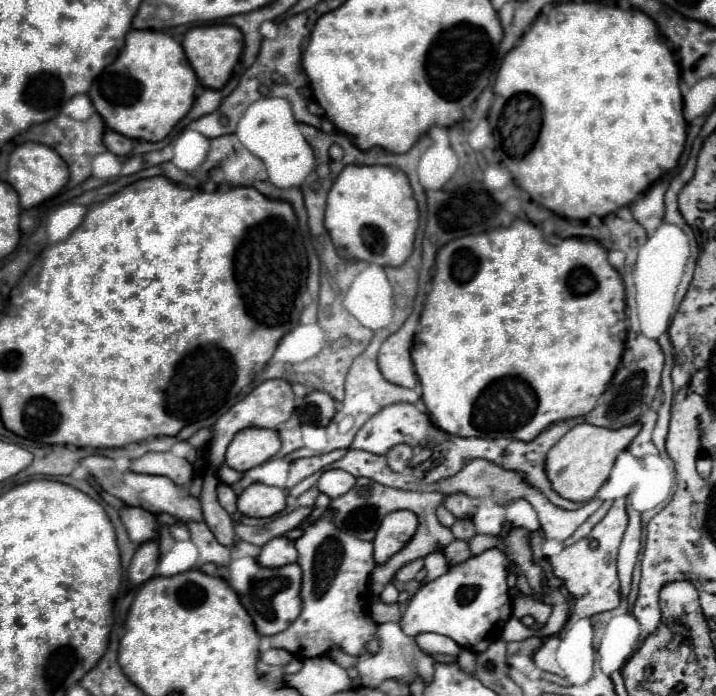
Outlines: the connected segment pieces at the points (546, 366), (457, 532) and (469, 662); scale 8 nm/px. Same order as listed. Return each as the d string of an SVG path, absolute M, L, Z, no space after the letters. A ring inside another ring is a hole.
M516 219L510 227L492 229L480 235L466 235L444 245L436 255L436 267L432 277L432 291L426 297L424 311L420 315L420 329L414 337L412 363L422 385L422 403L432 417L434 425L454 437L508 437L518 441L532 441L544 427L552 423L586 415L596 407L598 397L610 383L626 341L624 329L624 285L618 271L608 263L606 249L598 241L584 239L560 239L556 235L544 235L536 225Z
M469 519L457 520L451 530L455 537L466 541L469 541L476 535L474 524Z
M464 649L464 651L462 651L458 657L456 657L454 665L456 665L456 667L460 667L464 673L474 675L474 673L476 673L476 655L474 655L472 651Z

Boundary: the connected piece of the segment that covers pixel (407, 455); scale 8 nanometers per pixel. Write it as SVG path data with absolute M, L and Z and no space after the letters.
M396 445L386 453L388 467L392 471L404 471L412 465L412 447L408 445Z

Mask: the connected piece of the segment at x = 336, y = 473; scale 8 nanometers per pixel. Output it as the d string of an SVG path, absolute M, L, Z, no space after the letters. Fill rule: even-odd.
M330 469L330 471L324 471L320 481L318 481L318 489L320 493L326 493L330 499L336 499L340 497L342 493L350 491L356 484L356 477L352 477L350 473L346 471L340 471L340 469Z

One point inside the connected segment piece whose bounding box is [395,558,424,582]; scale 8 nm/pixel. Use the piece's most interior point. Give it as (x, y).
(409, 571)

